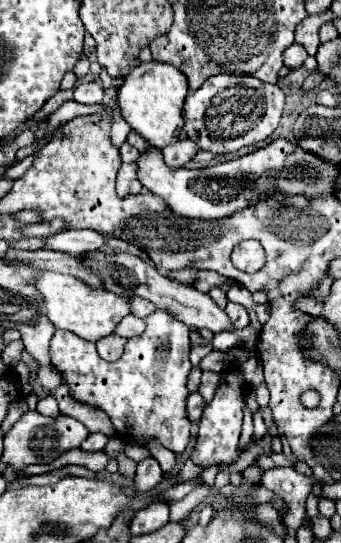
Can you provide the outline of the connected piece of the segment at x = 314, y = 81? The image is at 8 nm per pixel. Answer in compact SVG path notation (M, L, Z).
M317 69L317 71L313 71L313 73L311 73L311 75L305 79L305 83L303 83L303 91L305 91L305 93L309 93L311 89L319 87L323 81L325 81L325 75L323 75L323 73Z

